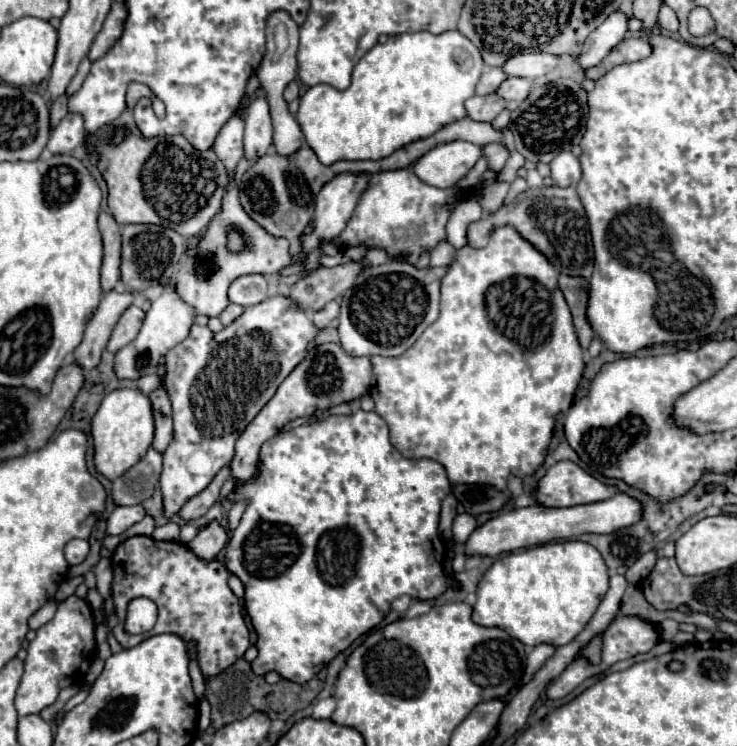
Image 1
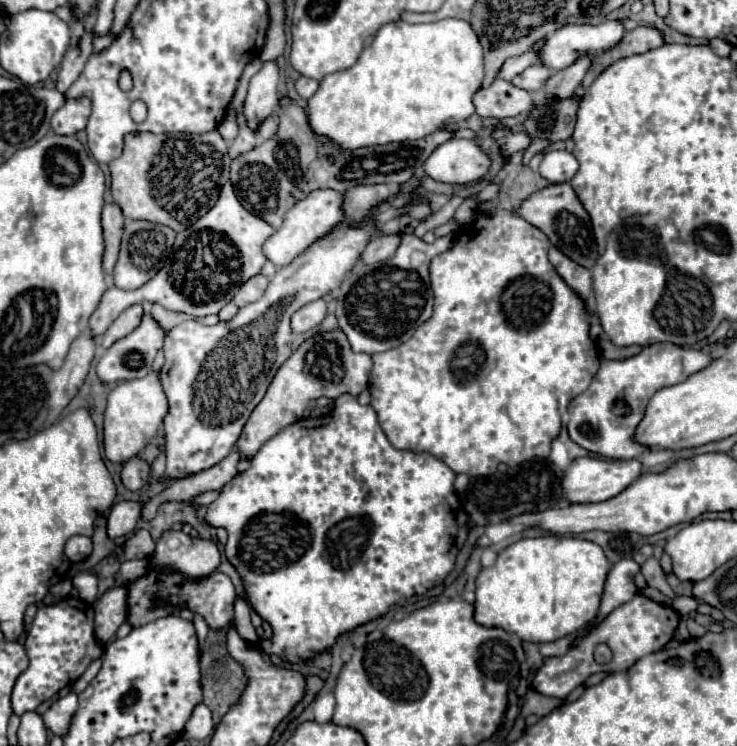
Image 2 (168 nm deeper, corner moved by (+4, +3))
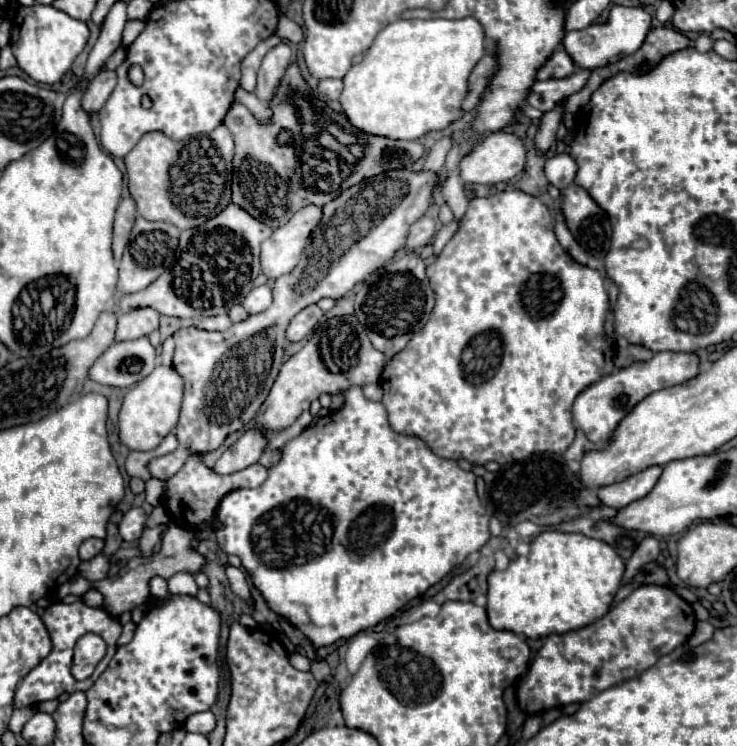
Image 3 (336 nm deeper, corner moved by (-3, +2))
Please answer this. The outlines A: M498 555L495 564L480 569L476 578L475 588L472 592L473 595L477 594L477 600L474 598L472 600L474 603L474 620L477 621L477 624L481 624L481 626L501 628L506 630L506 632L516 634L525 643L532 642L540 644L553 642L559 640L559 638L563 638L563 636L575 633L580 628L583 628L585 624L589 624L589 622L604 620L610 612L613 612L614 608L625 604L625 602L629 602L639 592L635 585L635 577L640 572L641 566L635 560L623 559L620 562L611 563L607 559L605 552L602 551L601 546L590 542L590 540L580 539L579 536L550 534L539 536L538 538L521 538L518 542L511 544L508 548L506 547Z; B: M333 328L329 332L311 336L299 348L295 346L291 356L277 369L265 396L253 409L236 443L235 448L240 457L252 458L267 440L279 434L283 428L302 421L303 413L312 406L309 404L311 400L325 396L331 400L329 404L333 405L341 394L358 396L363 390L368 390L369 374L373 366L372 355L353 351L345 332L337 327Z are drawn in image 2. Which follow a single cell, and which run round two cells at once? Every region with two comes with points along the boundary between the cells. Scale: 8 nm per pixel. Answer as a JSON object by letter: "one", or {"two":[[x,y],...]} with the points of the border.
{"A":{"two":[[612,563],[606,575],[595,619]]},"B":"one"}

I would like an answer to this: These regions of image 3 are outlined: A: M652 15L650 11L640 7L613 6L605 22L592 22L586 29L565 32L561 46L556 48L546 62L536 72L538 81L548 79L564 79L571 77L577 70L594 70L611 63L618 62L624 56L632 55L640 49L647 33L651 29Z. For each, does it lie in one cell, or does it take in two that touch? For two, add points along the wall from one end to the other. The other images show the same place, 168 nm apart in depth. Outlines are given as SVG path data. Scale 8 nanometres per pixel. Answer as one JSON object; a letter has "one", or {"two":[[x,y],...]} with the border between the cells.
{"A":{"two":[[560,47],[570,57],[578,68]]}}

